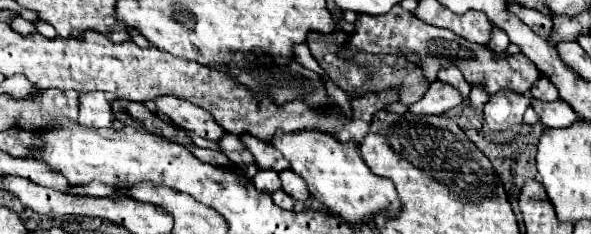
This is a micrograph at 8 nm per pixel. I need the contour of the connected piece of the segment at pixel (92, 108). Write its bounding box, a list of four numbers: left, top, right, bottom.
[80,93,114,125]

